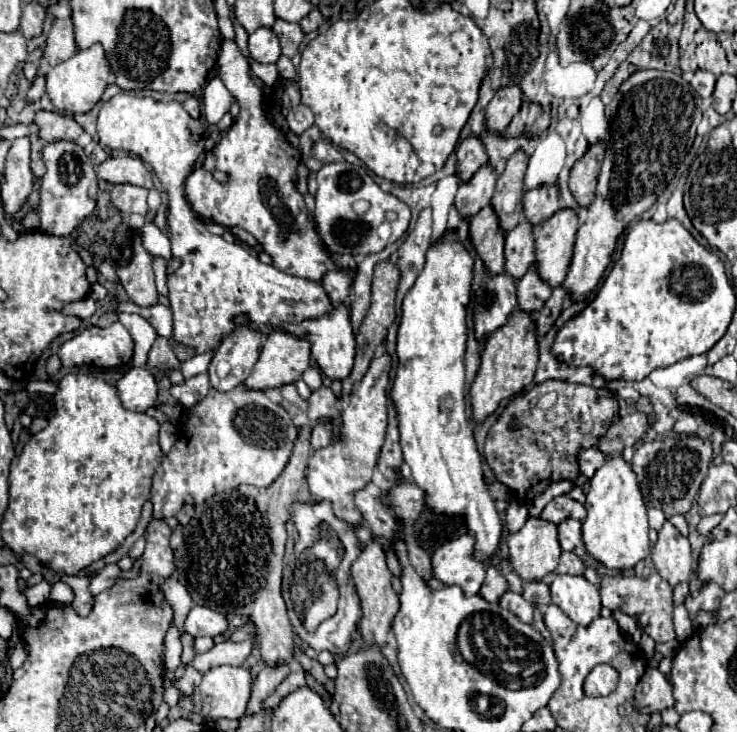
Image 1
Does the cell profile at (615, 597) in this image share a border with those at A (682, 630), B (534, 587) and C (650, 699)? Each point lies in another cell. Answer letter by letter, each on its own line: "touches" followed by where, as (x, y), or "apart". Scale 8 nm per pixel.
A: touches (673, 624)
B: apart
C: apart

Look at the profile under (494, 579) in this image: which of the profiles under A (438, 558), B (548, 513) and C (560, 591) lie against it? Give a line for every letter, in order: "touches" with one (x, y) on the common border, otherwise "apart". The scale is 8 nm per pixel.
A: touches (482, 581)
B: apart
C: apart

